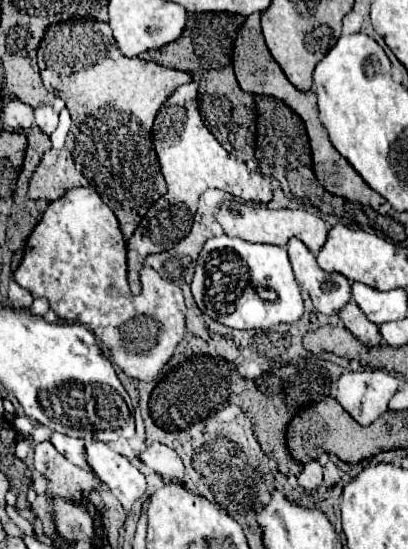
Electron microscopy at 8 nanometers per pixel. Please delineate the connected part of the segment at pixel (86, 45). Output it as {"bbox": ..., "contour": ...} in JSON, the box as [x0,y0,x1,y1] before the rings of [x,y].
{"bbox":[30,19,192,237],"contour":[[[94,19],[64,21],[50,25],[38,45],[37,59],[44,87],[56,91],[66,101],[66,107],[72,115],[72,127],[66,145],[60,151],[50,149],[44,153],[30,181],[30,197],[54,201],[60,199],[72,187],[94,187],[102,201],[110,205],[110,209],[116,213],[124,237],[132,237],[136,225],[148,213],[152,203],[156,203],[166,193],[166,181],[162,177],[152,143],[154,117],[158,109],[166,103],[166,99],[180,85],[192,81],[192,77],[184,71],[168,69],[152,61],[124,57],[116,47],[108,23]]]}

